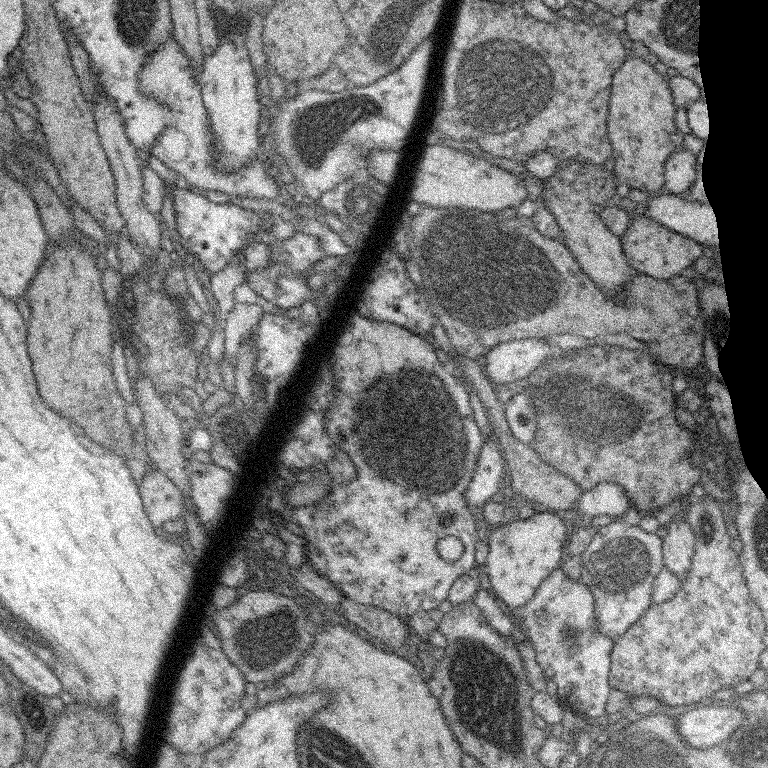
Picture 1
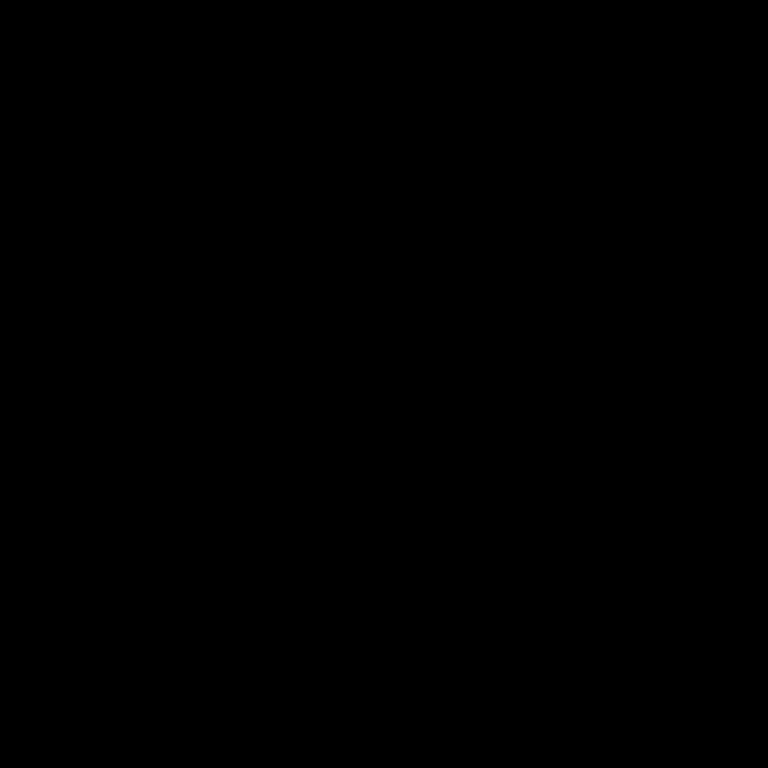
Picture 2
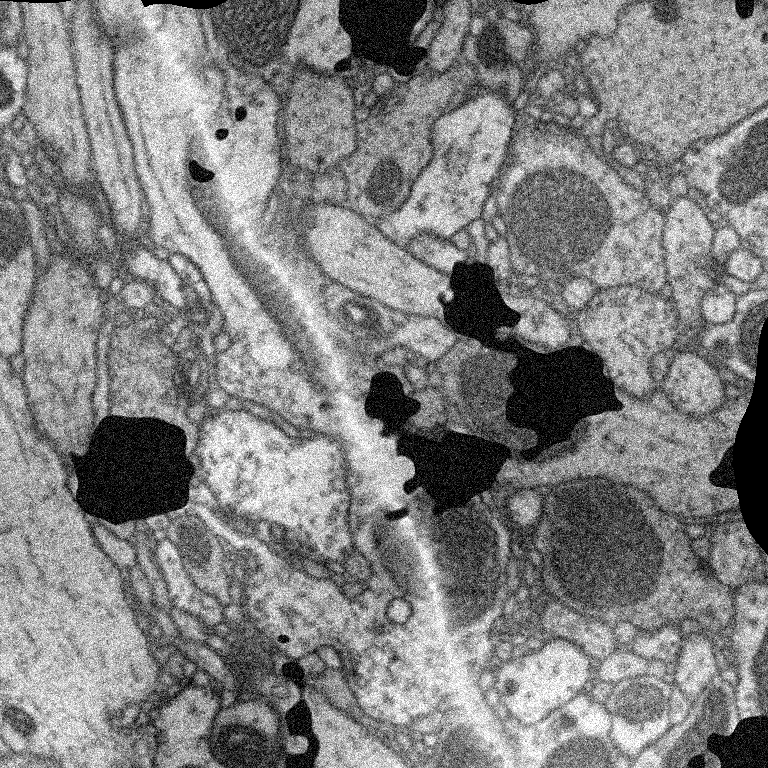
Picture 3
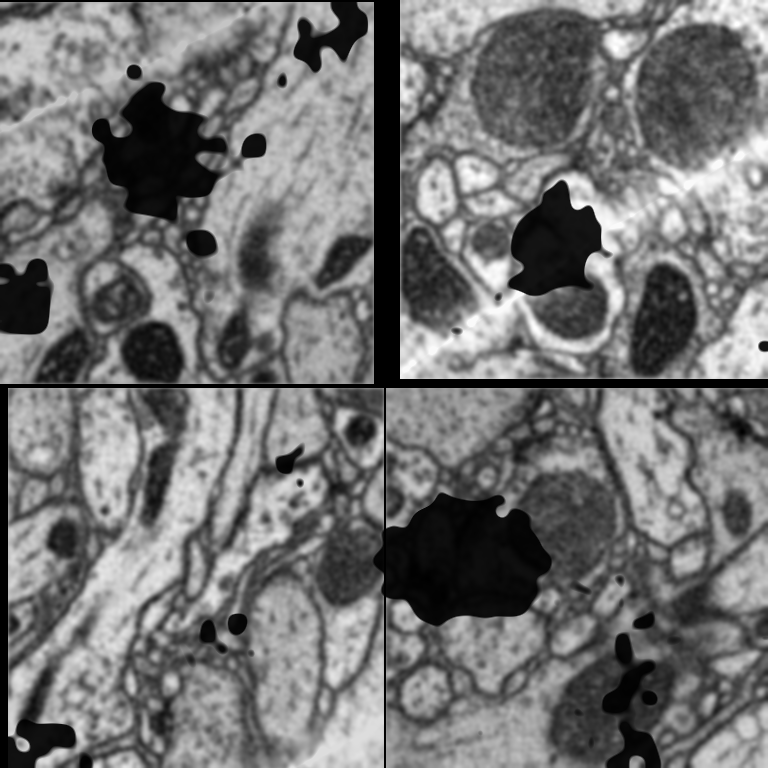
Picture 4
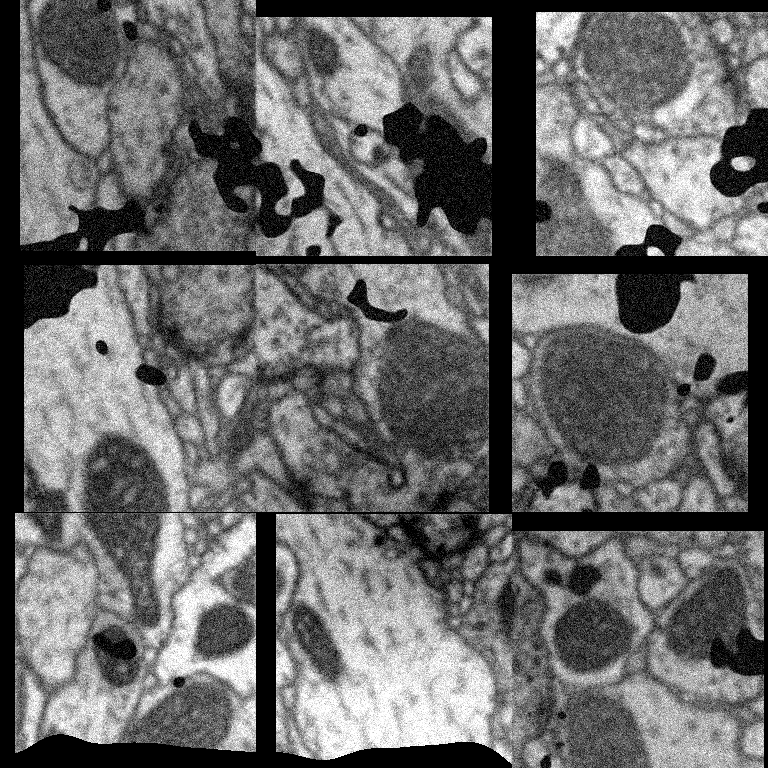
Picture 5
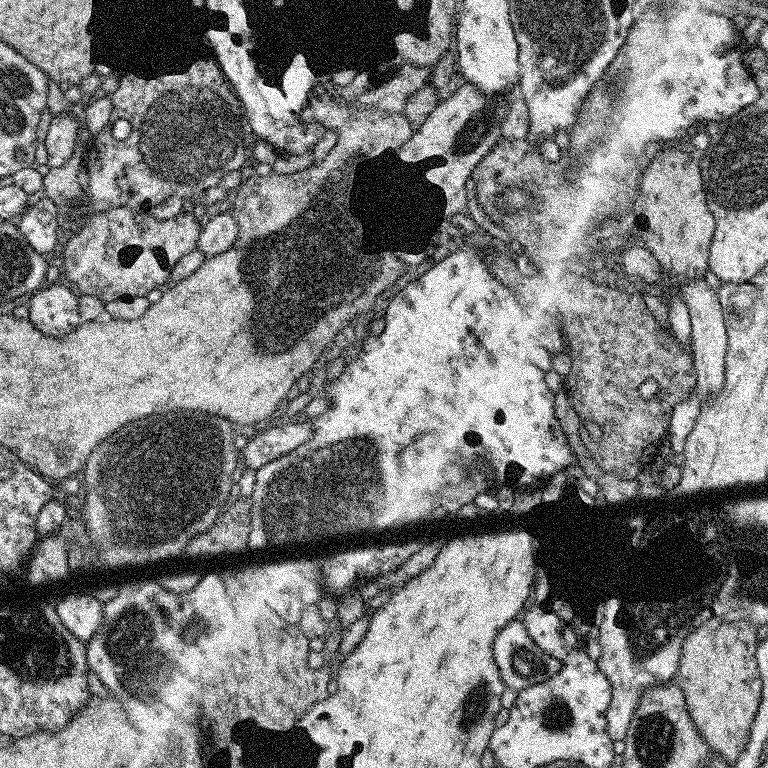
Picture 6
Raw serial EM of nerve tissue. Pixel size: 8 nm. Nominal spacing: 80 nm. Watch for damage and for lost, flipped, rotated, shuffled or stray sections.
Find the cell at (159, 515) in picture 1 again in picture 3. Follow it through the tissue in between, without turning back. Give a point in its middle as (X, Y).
(123, 553)

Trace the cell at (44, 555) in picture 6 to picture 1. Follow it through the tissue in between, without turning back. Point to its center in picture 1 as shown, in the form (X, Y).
(679, 544)

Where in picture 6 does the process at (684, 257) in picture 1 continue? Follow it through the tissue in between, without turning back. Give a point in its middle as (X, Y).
(55, 310)

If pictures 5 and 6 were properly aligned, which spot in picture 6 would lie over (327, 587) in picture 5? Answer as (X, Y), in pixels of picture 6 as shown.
(455, 666)

